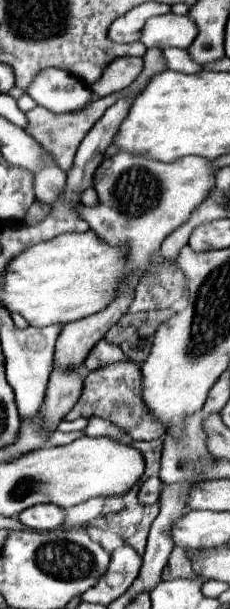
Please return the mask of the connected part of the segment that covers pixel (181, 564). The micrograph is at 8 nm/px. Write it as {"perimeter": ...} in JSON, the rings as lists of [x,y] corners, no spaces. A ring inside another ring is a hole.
{"perimeter":[[[174,547],[174,551],[170,553],[170,559],[168,559],[168,565],[162,573],[162,579],[178,579],[178,577],[194,577],[190,549]]]}

